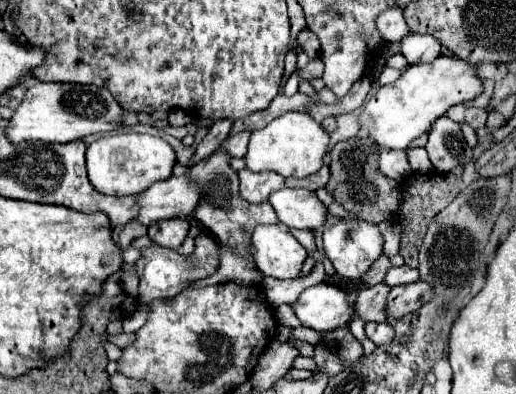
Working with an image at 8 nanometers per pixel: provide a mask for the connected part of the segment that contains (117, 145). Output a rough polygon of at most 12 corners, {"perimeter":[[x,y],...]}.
{"perimeter":[[147,133],[87,147],[91,185],[137,195],[171,177],[175,151]]}

